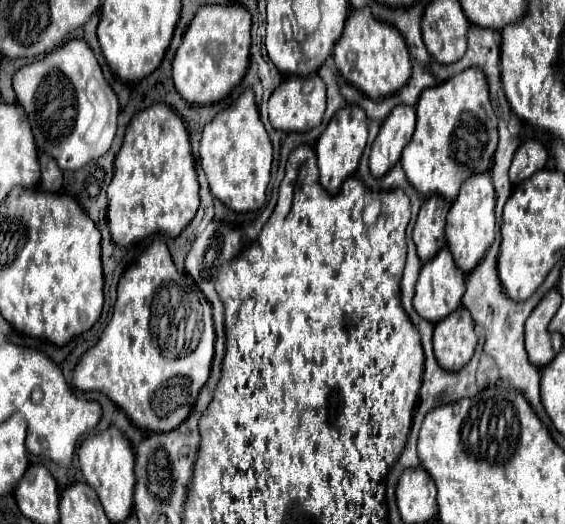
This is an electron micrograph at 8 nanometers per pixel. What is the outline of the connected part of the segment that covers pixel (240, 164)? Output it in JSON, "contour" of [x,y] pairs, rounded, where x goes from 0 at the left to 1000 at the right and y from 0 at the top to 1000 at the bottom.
{"contour":[[[435,170],[425,189],[386,216],[372,231],[354,265],[354,315],[368,338],[372,365],[404,399],[418,406],[457,403],[471,391],[471,357],[481,326],[481,273],[460,231],[446,170]]]}

